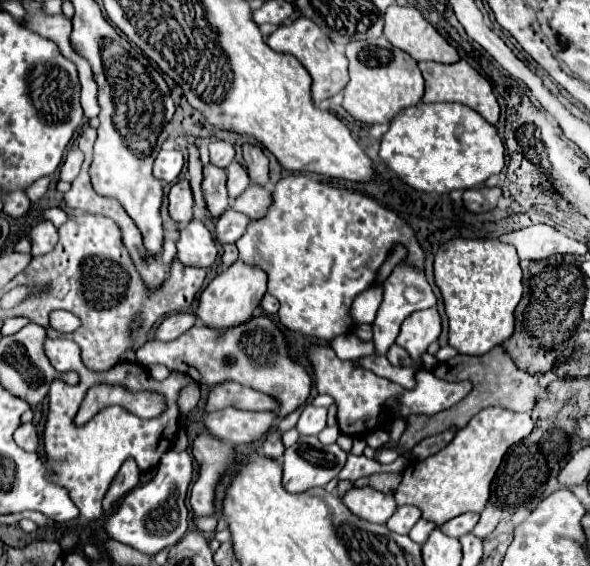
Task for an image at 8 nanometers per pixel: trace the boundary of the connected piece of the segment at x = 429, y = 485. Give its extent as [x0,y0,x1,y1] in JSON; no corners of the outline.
[393,406,535,526]

